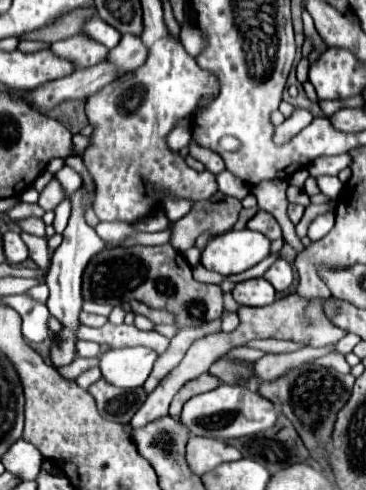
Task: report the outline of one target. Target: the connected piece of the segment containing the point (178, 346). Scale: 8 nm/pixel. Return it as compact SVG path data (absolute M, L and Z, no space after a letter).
M214 320L214 322L206 324L206 326L196 326L196 328L182 328L182 330L178 330L178 334L176 334L176 336L172 338L172 342L170 342L170 348L168 348L164 354L160 354L160 358L156 360L154 370L152 370L143 385L145 392L150 394L161 380L170 373L170 370L172 370L176 364L180 364L180 360L184 358L188 346L190 346L194 340L198 340L198 338L202 338L202 336L206 336L206 334L212 334L212 332L216 332L216 330L220 330L220 320Z

